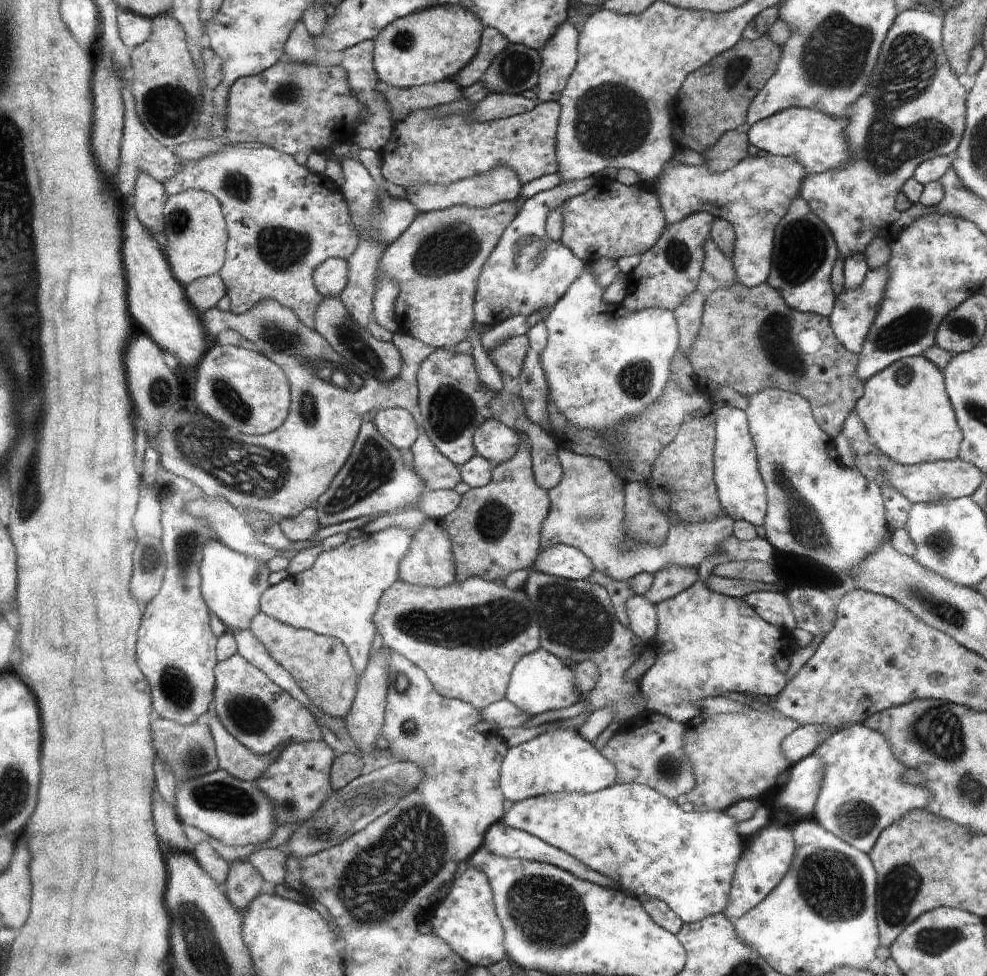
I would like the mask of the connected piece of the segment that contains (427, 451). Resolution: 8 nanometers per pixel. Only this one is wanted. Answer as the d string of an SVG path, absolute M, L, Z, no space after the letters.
M420 435L411 446L414 455L412 468L425 480L427 490L453 489L461 482L461 470L448 460L432 441Z

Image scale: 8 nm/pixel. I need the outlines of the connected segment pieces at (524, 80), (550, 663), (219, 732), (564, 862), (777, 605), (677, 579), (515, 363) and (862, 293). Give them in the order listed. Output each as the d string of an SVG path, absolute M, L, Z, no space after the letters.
M510 42L502 52L499 52L494 57L480 81L491 90L490 93L521 95L524 90L535 90L541 65L539 53L537 50L528 48L520 43Z
M541 646L525 654L512 668L505 698L514 706L529 714L531 717L548 710L566 708L576 704L580 693L577 689L575 672L556 655L550 654Z
M215 710L209 718L218 750L220 768L243 781L255 781L277 756L276 752L257 755L248 750L240 741L224 728Z
M501 820L492 825L492 830L488 830L483 844L483 847L486 847L487 849L490 848L490 850L494 850L494 853L497 855L502 855L506 858L512 857L552 863L554 866L559 866L564 870L570 871L578 878L588 879L590 882L598 883L603 887L620 889L611 878L592 870L591 867L586 866L583 862L580 862L577 858L574 858L574 856L565 853L559 848L549 845L547 842L540 840L533 834L524 832L520 829L510 828L510 826L506 826Z
M749 592L740 597L748 606L757 611L766 622L772 623L782 631L791 633L797 628L790 610L786 592Z
M668 565L654 575L653 585L642 596L656 606L696 584L700 580L699 570L696 567Z
M514 335L506 342L499 344L488 355L497 366L503 379L517 376L524 370L525 358L529 350L529 338L524 335Z
M882 265L875 269L868 269L867 276L859 287L846 287L837 294L835 309L832 310L829 318L834 333L849 351L856 353L863 349L870 330L876 322L880 306L883 304L888 281L887 266Z

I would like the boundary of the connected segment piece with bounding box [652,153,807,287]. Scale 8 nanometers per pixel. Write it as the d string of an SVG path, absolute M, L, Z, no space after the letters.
M760 154L751 157L721 173L708 170L704 165L684 165L679 162L668 162L660 173L656 184L652 186L663 207L668 225L682 220L689 214L704 211L716 219L724 219L735 227L735 252L732 258L736 280L747 287L757 287L767 282L774 261L771 254L775 248L775 228L786 216L795 198L800 198L803 181L806 179L803 163L794 157L777 154Z

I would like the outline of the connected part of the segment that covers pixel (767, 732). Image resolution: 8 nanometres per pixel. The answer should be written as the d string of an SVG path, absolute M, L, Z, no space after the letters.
M758 705L743 713L706 716L700 712L685 724L685 751L695 770L696 786L677 801L681 805L691 802L695 810L722 811L736 801L762 800L768 792L775 792L780 773L794 767L783 751L783 742L800 725L776 709L759 710Z

